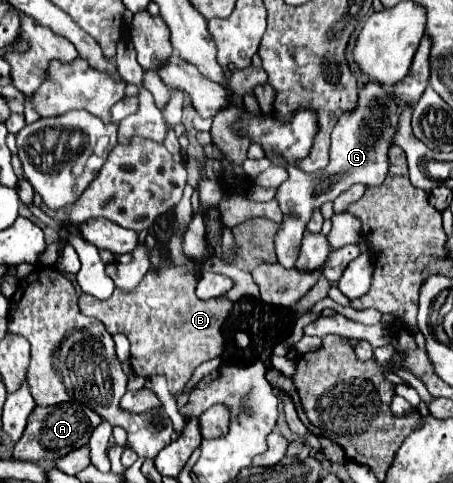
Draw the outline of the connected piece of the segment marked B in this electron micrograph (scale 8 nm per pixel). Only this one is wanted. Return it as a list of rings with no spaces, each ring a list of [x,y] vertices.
[[[182,232],[172,234],[166,246],[166,258],[170,264],[160,270],[150,270],[132,292],[116,288],[108,300],[98,300],[90,294],[82,294],[78,300],[84,316],[98,318],[110,334],[120,332],[130,340],[132,370],[142,378],[150,378],[154,374],[166,376],[170,394],[184,388],[196,366],[224,352],[226,340],[222,324],[232,310],[232,302],[228,298],[200,300],[194,294],[204,262],[186,256],[182,250],[182,238]]]

